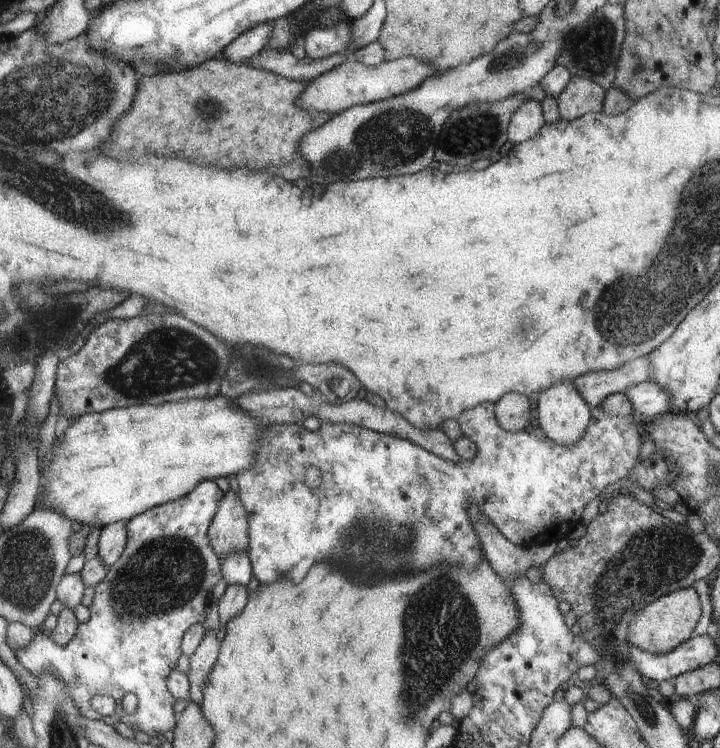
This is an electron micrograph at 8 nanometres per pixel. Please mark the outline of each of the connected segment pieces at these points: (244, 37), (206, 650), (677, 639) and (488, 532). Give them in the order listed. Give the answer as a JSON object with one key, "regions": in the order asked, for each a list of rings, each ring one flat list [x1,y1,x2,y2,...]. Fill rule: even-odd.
{"regions":[[[265,22,257,24,249,32,243,32,235,42,229,44,227,50,223,50,223,58,235,64,249,64,257,54,261,54,271,44,275,28,275,22]],[[223,628,221,632,213,632,207,630,207,636,203,638,199,650,189,658,191,660,191,700,203,704,205,700,205,684,221,656,221,648,223,648]],[[683,588,679,592,671,592,667,596,661,596,659,600,655,600,653,604,649,604,647,608,643,608,641,612,637,612,633,616,633,620,629,624,629,642,631,642,631,646,635,646,643,652,655,654,655,656,669,654,679,644,687,642,693,626,699,620,699,614,701,614,699,598,693,588]],[[467,504,467,516,471,518,471,524,475,526,475,532,477,532,477,536,479,536,479,546,481,546,481,550,483,550,483,556,491,562,491,568,509,584,513,578,517,578,517,576,525,576,525,570,529,568,529,566,537,566,537,568,541,568,553,554,555,554,555,550,557,550,557,542,549,542,549,544,539,544,539,546,515,546,513,542,509,542,499,530,497,530,497,526,481,512,481,508,477,506,477,504]]]}

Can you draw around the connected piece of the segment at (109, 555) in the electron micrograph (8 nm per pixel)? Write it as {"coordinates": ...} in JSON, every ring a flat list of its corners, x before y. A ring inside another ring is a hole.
{"coordinates":[[117,522,107,528,103,528,103,536,99,542,99,556,101,560,111,568,123,554,127,552,131,532,129,532,129,522]]}

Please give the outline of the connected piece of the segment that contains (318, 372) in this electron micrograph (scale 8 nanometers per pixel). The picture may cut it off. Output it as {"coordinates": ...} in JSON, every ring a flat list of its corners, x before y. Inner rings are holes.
{"coordinates":[[319,364,319,366,299,366,295,370,295,380,311,384,315,394,319,394,327,404,343,404,353,398,361,388,357,378,337,364]]}

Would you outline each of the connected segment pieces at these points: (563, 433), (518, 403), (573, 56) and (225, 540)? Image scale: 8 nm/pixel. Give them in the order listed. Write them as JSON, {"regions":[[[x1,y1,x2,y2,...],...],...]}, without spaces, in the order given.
{"regions":[[[561,380,539,394,537,416,545,436,561,446,573,446,581,440,591,420,587,402,571,380]],[[517,392,505,394,493,404,495,420,503,430,511,434,521,432,529,426,529,404,531,400,527,400,527,396,523,394,517,394]],[[605,4,595,10,585,22,575,26,563,40,563,50,559,52,557,64,565,66,571,76,591,80,603,90,609,90,615,80,615,68,621,54,621,42,625,38,625,10,621,4]],[[227,490,223,504,219,506,219,512,209,530,209,536,221,558,239,550,247,552,247,546,249,546,247,518,249,518,249,512,241,496,235,494,233,490]]]}

